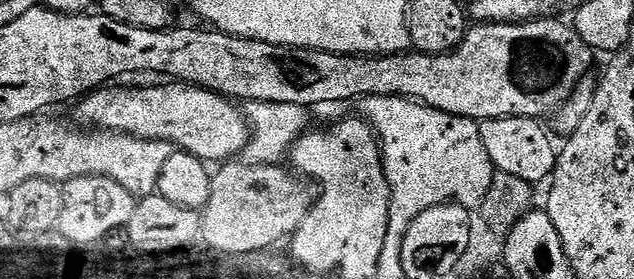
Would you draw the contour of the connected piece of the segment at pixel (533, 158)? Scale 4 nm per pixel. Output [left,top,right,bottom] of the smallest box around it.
[479,116,558,186]

